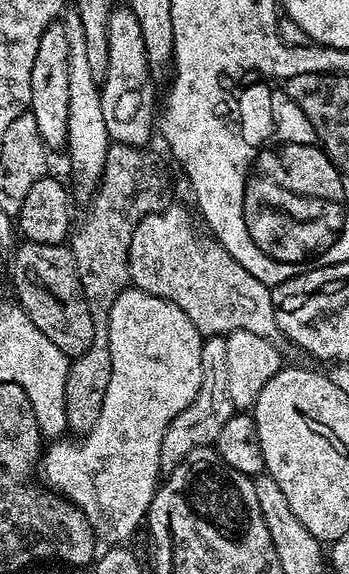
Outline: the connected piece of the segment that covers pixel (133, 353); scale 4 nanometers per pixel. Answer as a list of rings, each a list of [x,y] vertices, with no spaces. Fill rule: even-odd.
[[[128,286],[120,292],[108,312],[110,382],[106,387],[105,402],[101,414],[92,430],[79,438],[60,438],[43,449],[38,468],[44,471],[43,483],[55,490],[64,499],[76,504],[84,511],[97,541],[108,546],[128,542],[136,527],[145,523],[148,507],[162,480],[160,455],[162,434],[166,426],[198,394],[202,386],[202,334],[169,300]]]

